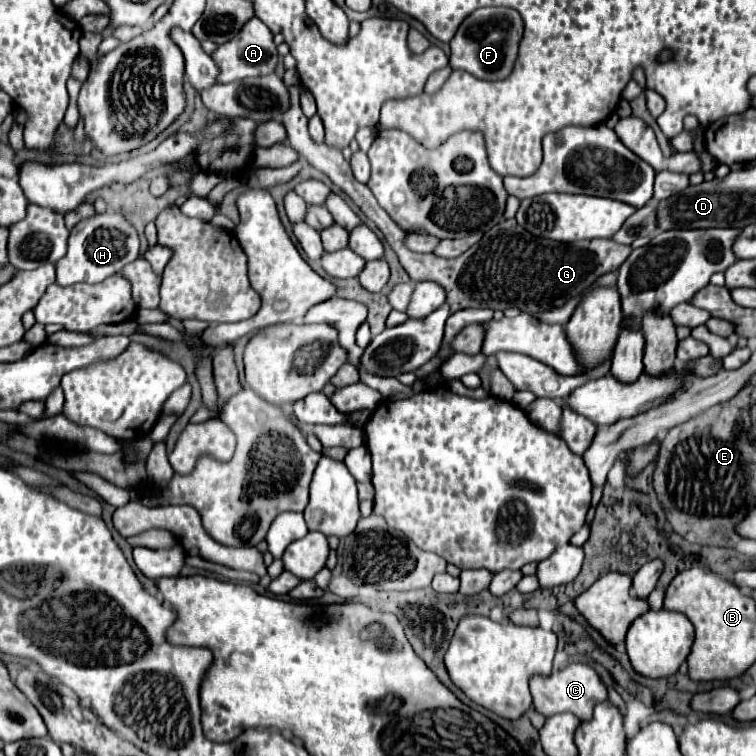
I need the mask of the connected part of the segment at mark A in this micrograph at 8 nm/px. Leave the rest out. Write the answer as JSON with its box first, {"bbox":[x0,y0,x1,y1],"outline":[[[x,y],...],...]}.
{"bbox":[212,18,280,84],"outline":[[[252,18],[250,22],[244,24],[244,30],[240,30],[240,34],[236,34],[230,42],[218,46],[218,50],[212,54],[212,58],[220,66],[220,82],[226,84],[226,82],[234,82],[234,80],[274,74],[280,56],[278,56],[274,36],[268,30],[268,26],[262,20]]]}

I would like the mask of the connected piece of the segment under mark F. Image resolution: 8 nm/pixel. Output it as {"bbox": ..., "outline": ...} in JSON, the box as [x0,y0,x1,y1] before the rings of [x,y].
{"bbox":[450,8,522,80],"outline":[[[480,8],[472,12],[450,40],[450,66],[466,70],[480,80],[504,80],[510,76],[522,40],[522,18],[512,8]]]}

